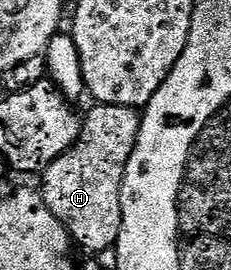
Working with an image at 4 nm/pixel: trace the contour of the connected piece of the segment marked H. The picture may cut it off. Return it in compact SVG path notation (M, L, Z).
M96 103L82 117L80 136L67 152L41 172L43 204L65 226L72 241L87 254L114 249L119 240L123 207L119 195L127 159L139 136L140 113L134 108Z

